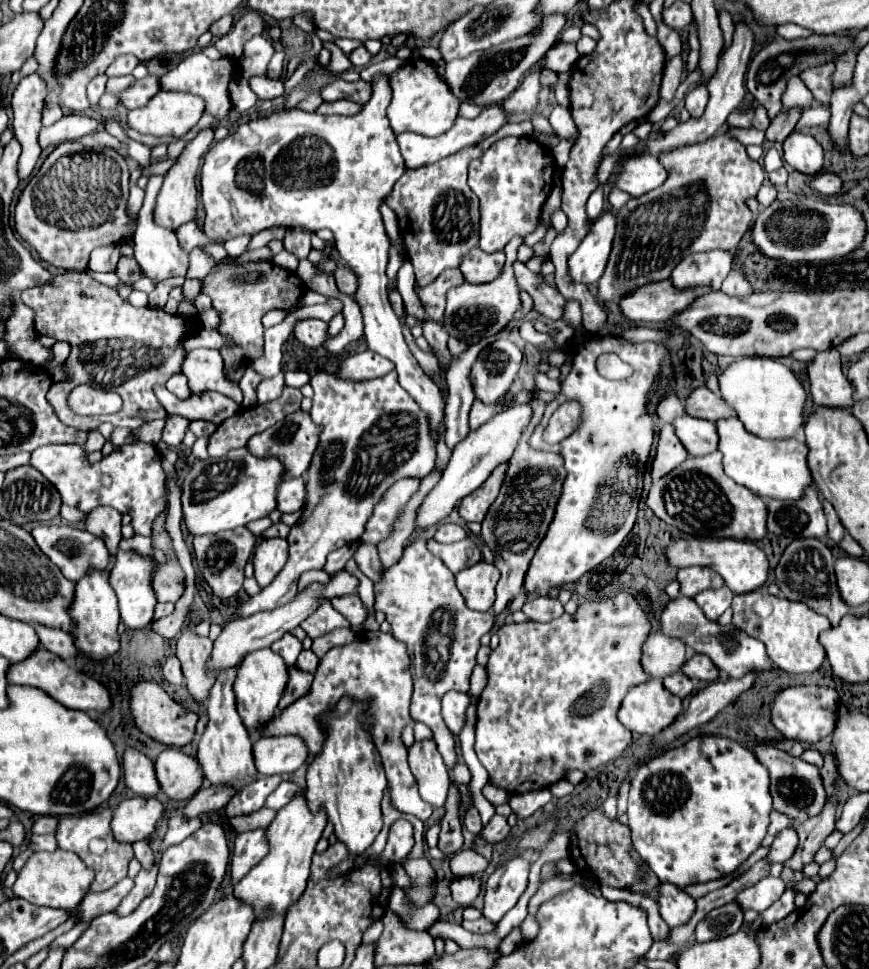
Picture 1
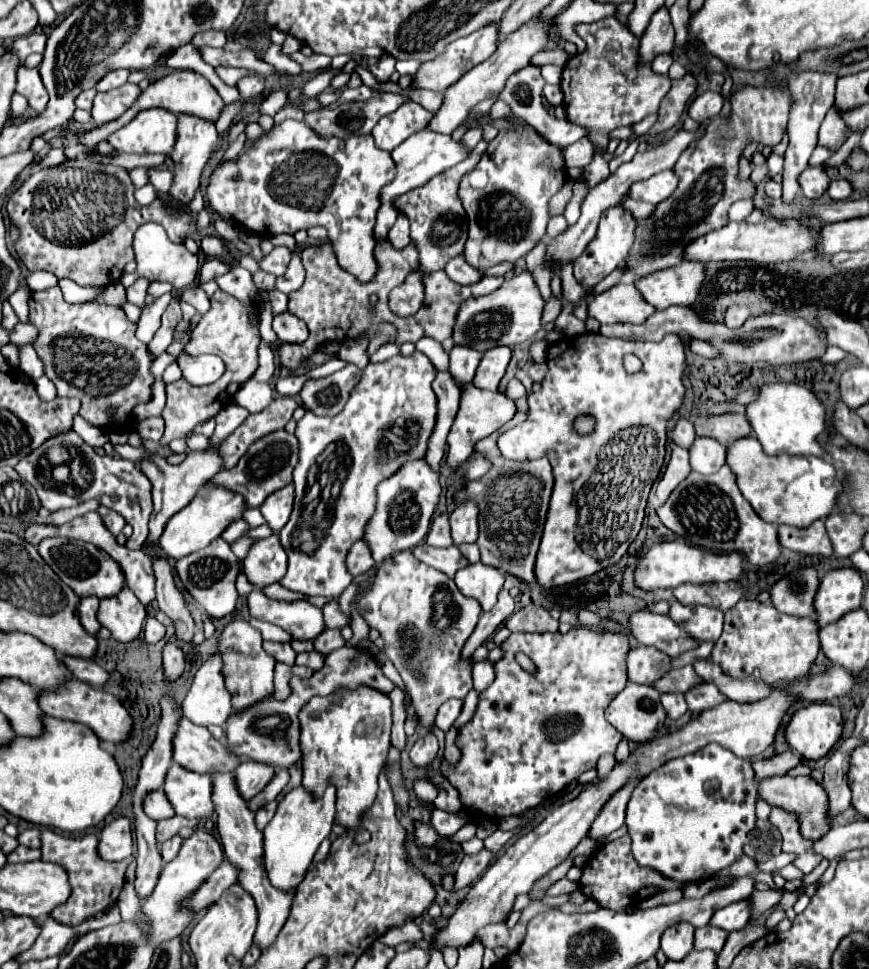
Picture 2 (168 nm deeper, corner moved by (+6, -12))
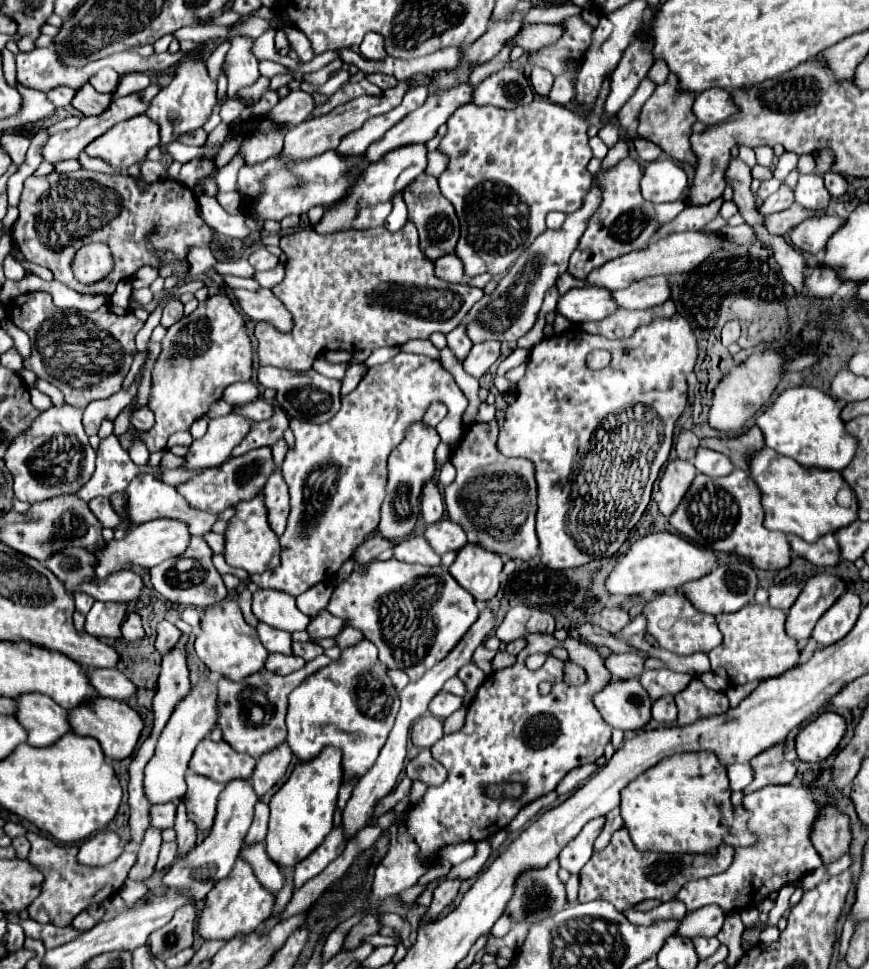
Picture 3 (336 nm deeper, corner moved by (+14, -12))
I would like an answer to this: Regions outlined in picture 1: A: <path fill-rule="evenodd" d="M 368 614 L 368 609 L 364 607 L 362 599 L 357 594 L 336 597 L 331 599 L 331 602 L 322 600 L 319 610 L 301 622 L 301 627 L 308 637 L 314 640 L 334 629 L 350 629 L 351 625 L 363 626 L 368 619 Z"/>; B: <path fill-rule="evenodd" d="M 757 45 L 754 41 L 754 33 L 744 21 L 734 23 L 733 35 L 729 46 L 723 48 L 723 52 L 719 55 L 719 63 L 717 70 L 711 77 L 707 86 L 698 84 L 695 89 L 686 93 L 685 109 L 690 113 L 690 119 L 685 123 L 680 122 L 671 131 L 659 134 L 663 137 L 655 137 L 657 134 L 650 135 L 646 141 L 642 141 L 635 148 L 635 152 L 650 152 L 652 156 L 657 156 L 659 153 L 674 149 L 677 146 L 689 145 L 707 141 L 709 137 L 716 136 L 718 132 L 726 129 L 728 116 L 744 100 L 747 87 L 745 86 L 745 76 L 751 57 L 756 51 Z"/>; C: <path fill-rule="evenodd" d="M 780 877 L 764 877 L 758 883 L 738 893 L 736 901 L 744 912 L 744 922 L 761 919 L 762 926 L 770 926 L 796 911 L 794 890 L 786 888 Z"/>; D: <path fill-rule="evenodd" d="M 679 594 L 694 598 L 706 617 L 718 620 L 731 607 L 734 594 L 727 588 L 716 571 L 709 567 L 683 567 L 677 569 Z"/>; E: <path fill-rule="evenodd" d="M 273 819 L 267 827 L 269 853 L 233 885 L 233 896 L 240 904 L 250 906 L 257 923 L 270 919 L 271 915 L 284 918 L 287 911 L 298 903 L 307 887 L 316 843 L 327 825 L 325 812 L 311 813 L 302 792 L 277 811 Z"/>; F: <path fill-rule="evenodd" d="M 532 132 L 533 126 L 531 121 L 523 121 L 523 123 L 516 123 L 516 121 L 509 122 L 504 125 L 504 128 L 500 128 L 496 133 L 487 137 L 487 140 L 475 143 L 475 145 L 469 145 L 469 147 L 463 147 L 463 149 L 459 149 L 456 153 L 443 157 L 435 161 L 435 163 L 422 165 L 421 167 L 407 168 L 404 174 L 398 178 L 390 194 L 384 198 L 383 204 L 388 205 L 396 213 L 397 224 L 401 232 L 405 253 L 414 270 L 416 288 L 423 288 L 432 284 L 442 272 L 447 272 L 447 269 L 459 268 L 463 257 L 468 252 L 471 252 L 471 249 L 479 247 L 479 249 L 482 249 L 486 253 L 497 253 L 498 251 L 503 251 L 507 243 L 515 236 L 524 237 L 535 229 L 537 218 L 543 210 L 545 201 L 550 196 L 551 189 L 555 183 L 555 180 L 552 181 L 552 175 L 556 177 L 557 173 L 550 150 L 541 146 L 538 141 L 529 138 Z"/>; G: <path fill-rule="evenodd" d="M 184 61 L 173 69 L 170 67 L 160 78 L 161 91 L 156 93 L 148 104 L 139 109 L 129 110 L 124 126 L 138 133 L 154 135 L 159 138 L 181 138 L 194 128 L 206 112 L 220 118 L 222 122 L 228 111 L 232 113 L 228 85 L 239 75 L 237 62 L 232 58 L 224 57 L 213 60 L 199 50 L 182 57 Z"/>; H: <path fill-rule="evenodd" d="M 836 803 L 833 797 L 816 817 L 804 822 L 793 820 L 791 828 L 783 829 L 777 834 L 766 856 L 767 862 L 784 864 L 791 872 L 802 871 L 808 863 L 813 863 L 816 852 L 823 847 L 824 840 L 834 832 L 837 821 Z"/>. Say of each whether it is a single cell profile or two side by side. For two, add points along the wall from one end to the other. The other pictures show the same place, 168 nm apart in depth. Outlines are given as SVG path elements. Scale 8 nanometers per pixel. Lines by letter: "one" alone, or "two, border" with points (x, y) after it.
A: two, border (331, 602), (340, 613), (351, 624)
B: two, border (707, 86), (708, 100), (702, 114), (696, 118), (690, 118)
C: two, border (786, 888), (777, 899), (761, 912), (750, 908), (745, 911)
D: two, border (724, 585), (717, 588), (706, 588), (693, 597)
E: one
F: two, border (528, 136), (504, 136), (467, 166), (466, 184), (478, 199), (479, 246)
G: two, border (161, 90), (191, 92), (203, 100), (205, 111)
H: two, border (791, 827), (798, 841), (792, 854), (782, 863)

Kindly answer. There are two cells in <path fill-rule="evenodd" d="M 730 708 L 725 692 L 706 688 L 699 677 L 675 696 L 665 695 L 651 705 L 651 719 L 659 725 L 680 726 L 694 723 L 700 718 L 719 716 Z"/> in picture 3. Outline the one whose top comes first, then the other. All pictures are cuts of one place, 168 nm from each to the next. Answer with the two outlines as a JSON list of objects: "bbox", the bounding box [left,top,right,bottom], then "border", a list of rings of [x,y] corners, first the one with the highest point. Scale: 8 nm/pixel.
[{"bbox":[675,677,730,726],"border":[[[699,677],[689,681],[689,685],[675,695],[677,724],[680,726],[694,723],[700,718],[719,716],[730,708],[725,692],[706,688]]]},{"bbox":[651,695,677,726],"border":[[[665,695],[651,705],[651,719],[659,725],[674,726],[677,724],[677,706],[675,696]]]}]

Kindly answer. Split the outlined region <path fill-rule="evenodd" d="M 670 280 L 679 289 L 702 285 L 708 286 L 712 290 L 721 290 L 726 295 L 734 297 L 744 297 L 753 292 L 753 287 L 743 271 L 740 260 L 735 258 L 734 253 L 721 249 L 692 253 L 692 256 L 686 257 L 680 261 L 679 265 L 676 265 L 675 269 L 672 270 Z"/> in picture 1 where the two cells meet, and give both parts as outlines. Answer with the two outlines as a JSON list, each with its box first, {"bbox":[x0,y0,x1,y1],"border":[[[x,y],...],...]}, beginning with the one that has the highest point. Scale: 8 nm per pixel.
[{"bbox":[670,249,734,290],"border":[[[721,249],[692,253],[676,265],[670,280],[679,289],[702,285],[721,290],[734,259],[734,253]]]},{"bbox":[721,258,753,297],"border":[[[735,258],[733,260],[731,271],[722,282],[721,291],[734,297],[744,297],[752,294],[753,287],[750,285],[739,259]]]}]

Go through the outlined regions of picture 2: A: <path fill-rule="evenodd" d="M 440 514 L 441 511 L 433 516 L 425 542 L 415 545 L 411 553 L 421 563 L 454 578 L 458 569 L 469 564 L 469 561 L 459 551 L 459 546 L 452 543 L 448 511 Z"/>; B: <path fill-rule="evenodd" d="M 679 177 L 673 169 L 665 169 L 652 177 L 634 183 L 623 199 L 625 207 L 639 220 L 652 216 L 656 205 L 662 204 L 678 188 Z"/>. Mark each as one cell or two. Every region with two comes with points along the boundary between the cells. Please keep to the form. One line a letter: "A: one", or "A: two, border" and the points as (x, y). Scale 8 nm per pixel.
A: two, border (424, 542), (434, 546), (453, 544)
B: two, border (628, 196), (642, 200), (655, 205)

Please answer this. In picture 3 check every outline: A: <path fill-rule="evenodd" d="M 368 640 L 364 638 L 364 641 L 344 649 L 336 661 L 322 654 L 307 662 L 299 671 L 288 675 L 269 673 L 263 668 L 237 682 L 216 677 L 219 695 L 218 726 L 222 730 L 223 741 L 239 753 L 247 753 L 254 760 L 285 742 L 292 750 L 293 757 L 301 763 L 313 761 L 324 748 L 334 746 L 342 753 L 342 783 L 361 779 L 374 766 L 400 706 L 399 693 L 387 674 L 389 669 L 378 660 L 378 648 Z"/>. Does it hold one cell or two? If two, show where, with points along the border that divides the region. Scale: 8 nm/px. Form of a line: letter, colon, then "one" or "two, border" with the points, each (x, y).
A: two, border (335, 661), (308, 676), (287, 697), (285, 741)

